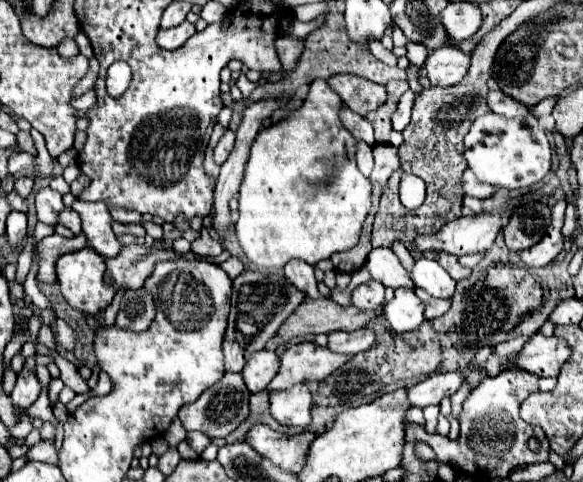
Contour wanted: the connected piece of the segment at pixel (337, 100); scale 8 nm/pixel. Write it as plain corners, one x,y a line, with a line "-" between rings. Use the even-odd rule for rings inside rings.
314,80
310,84
310,92
302,104
300,110
296,110
294,114
290,114
286,120
278,122
278,124
272,124
270,128
262,128
250,148
250,158
248,158
248,164
246,164
246,170
244,170
244,180
240,184
240,192
238,192
238,200
240,200
240,206
238,206
238,212
240,212
240,218
236,222
236,236
238,236
238,242
246,254
246,258
256,264
256,268
268,268
268,270
276,270
276,268
284,268
284,264
292,258
298,258
298,260
304,260
306,264
316,264
320,260
326,260
330,258
332,254
336,252
346,252
350,248
354,248
358,244
358,236
360,236
360,228
362,228
362,222
366,220
368,216
368,210
370,210
370,180
366,176
360,174
360,170
356,168
356,158
354,158
354,150
356,150
356,138
346,130
346,126
342,124
340,116
338,116
338,110
342,106
342,98
328,86
326,80

